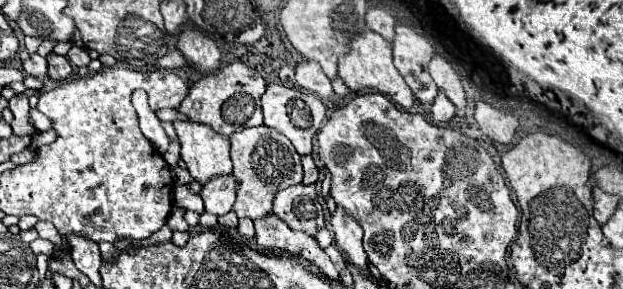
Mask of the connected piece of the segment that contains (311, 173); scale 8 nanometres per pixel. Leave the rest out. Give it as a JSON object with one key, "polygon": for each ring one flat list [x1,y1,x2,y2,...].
{"polygon":[[302,156,302,166,304,166,304,184,316,184,318,180,318,170,312,160,312,156]]}

